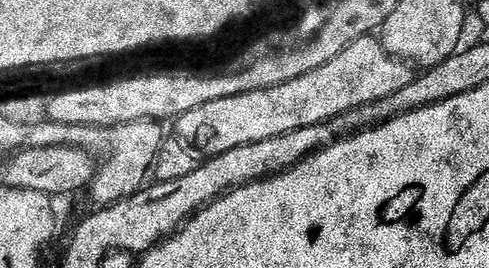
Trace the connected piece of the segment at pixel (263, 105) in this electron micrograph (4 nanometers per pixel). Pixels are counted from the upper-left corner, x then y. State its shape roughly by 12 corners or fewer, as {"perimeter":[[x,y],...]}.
{"perimeter":[[375,35],[273,88],[178,120],[205,157],[324,124],[410,86]]}

